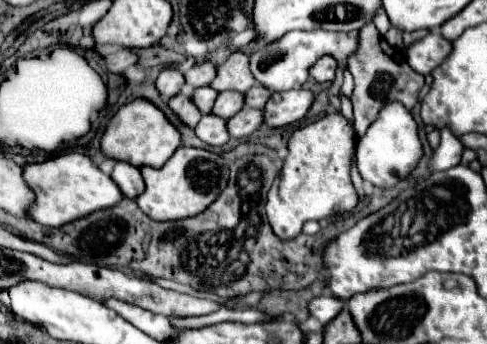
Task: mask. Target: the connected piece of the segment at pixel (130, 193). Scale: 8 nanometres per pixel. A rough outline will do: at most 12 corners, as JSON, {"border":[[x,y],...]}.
{"border":[[116,162],[112,180],[126,198],[144,192],[140,170]]}

